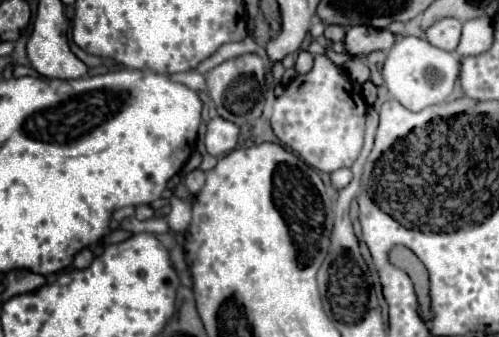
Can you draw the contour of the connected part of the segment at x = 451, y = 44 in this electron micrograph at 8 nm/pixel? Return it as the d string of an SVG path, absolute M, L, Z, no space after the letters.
M439 19L427 29L427 41L445 51L455 51L459 45L461 21L457 19Z

